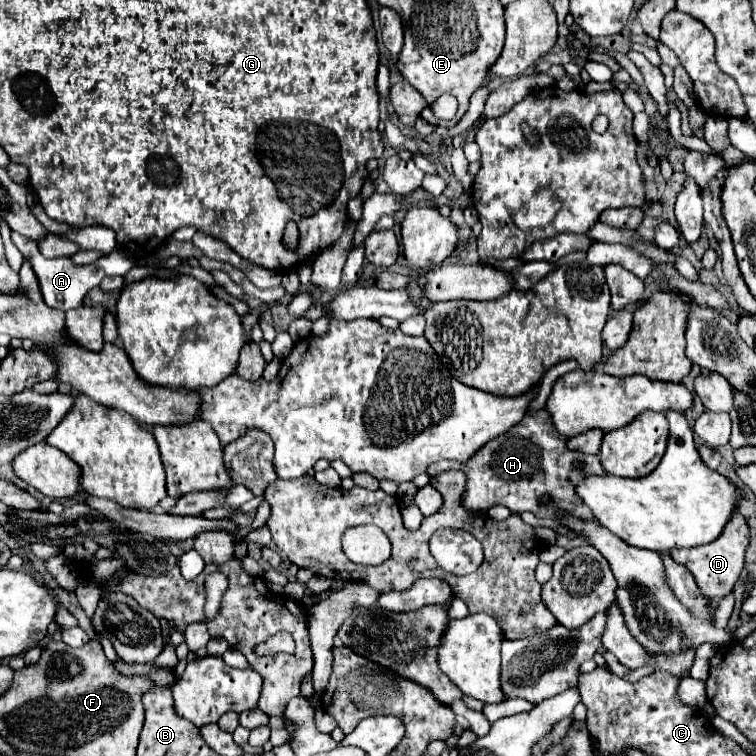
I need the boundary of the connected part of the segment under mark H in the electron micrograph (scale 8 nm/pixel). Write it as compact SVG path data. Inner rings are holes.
M546 410L526 412L526 416L506 434L502 434L502 438L486 442L486 446L482 446L482 450L478 450L478 454L474 454L470 462L456 464L456 468L460 468L468 478L462 504L474 512L486 512L488 508L502 504L512 512L520 514L528 510L538 518L552 518L554 512L562 508L572 512L574 516L592 518L586 504L574 494L574 486L586 474L604 474L604 468L598 456L586 456L568 450L566 440L568 438L558 434ZM574 462L580 462L582 468L578 470ZM546 494L550 502L540 504Z

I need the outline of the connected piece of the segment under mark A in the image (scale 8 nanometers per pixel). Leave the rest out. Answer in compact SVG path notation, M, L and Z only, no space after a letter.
M12 232L12 242L14 242L14 246L26 256L26 258L30 258L32 260L32 268L34 268L34 274L36 274L36 278L38 278L38 284L40 284L40 292L42 292L42 296L44 296L44 302L50 306L50 308L58 308L58 310L62 310L62 312L68 312L68 310L72 310L72 308L82 308L84 306L84 296L92 290L92 288L96 288L96 286L100 286L100 282L102 282L102 278L106 278L106 276L116 276L116 274L120 274L120 276L124 276L132 266L134 266L134 262L122 252L122 250L114 250L114 252L110 252L110 256L104 256L104 258L100 258L98 262L94 262L94 264L88 264L88 266L78 266L78 264L74 264L70 258L46 258L46 256L42 256L42 252L40 252L40 248L38 248L38 242L34 242L34 238L22 238L22 234L14 234Z

